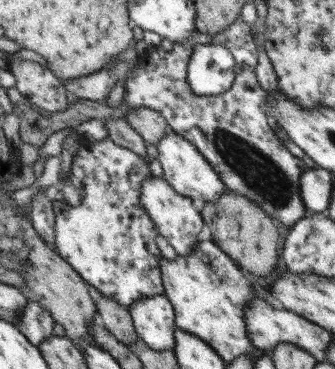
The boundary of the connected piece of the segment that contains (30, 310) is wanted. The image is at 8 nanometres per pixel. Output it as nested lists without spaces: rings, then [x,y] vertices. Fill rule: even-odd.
[[[28,301],[19,315],[16,327],[29,340],[29,343],[37,346],[51,336],[53,322],[49,312],[41,304]]]

